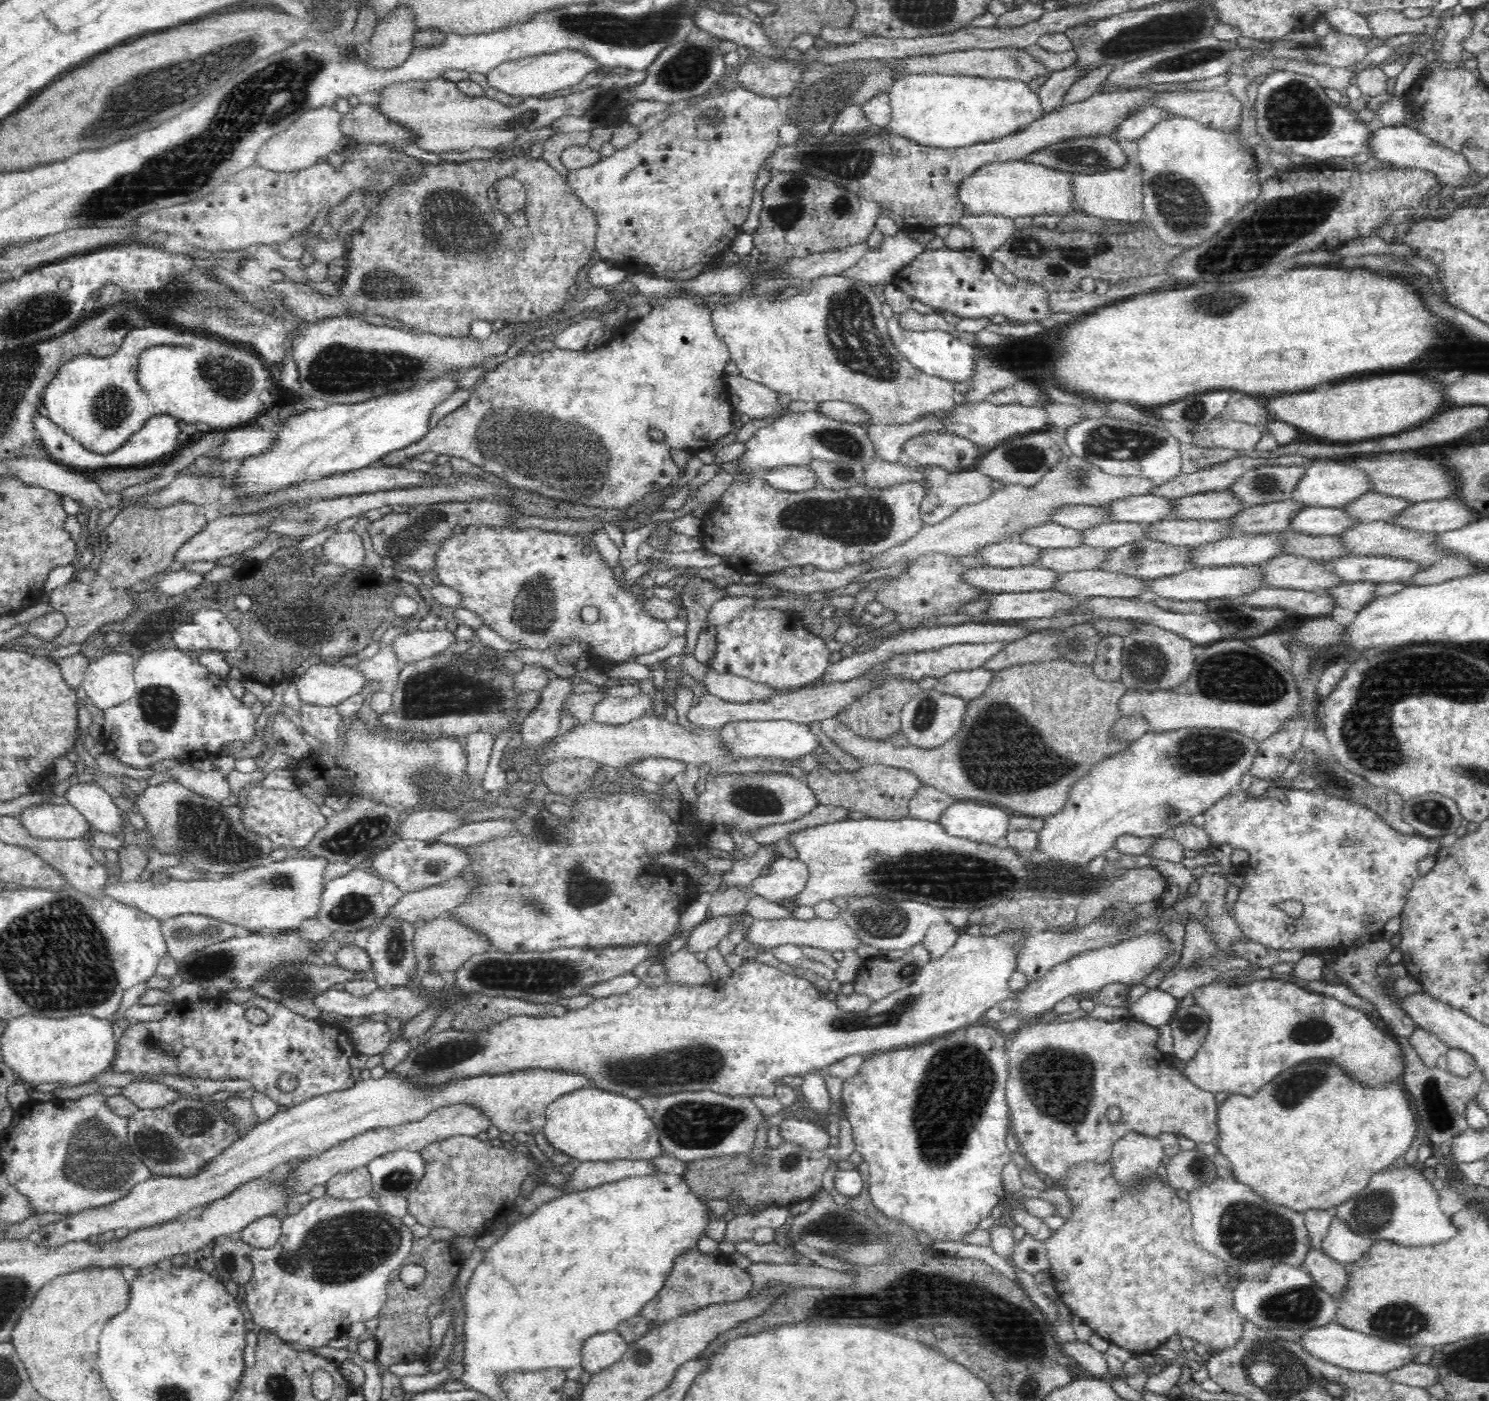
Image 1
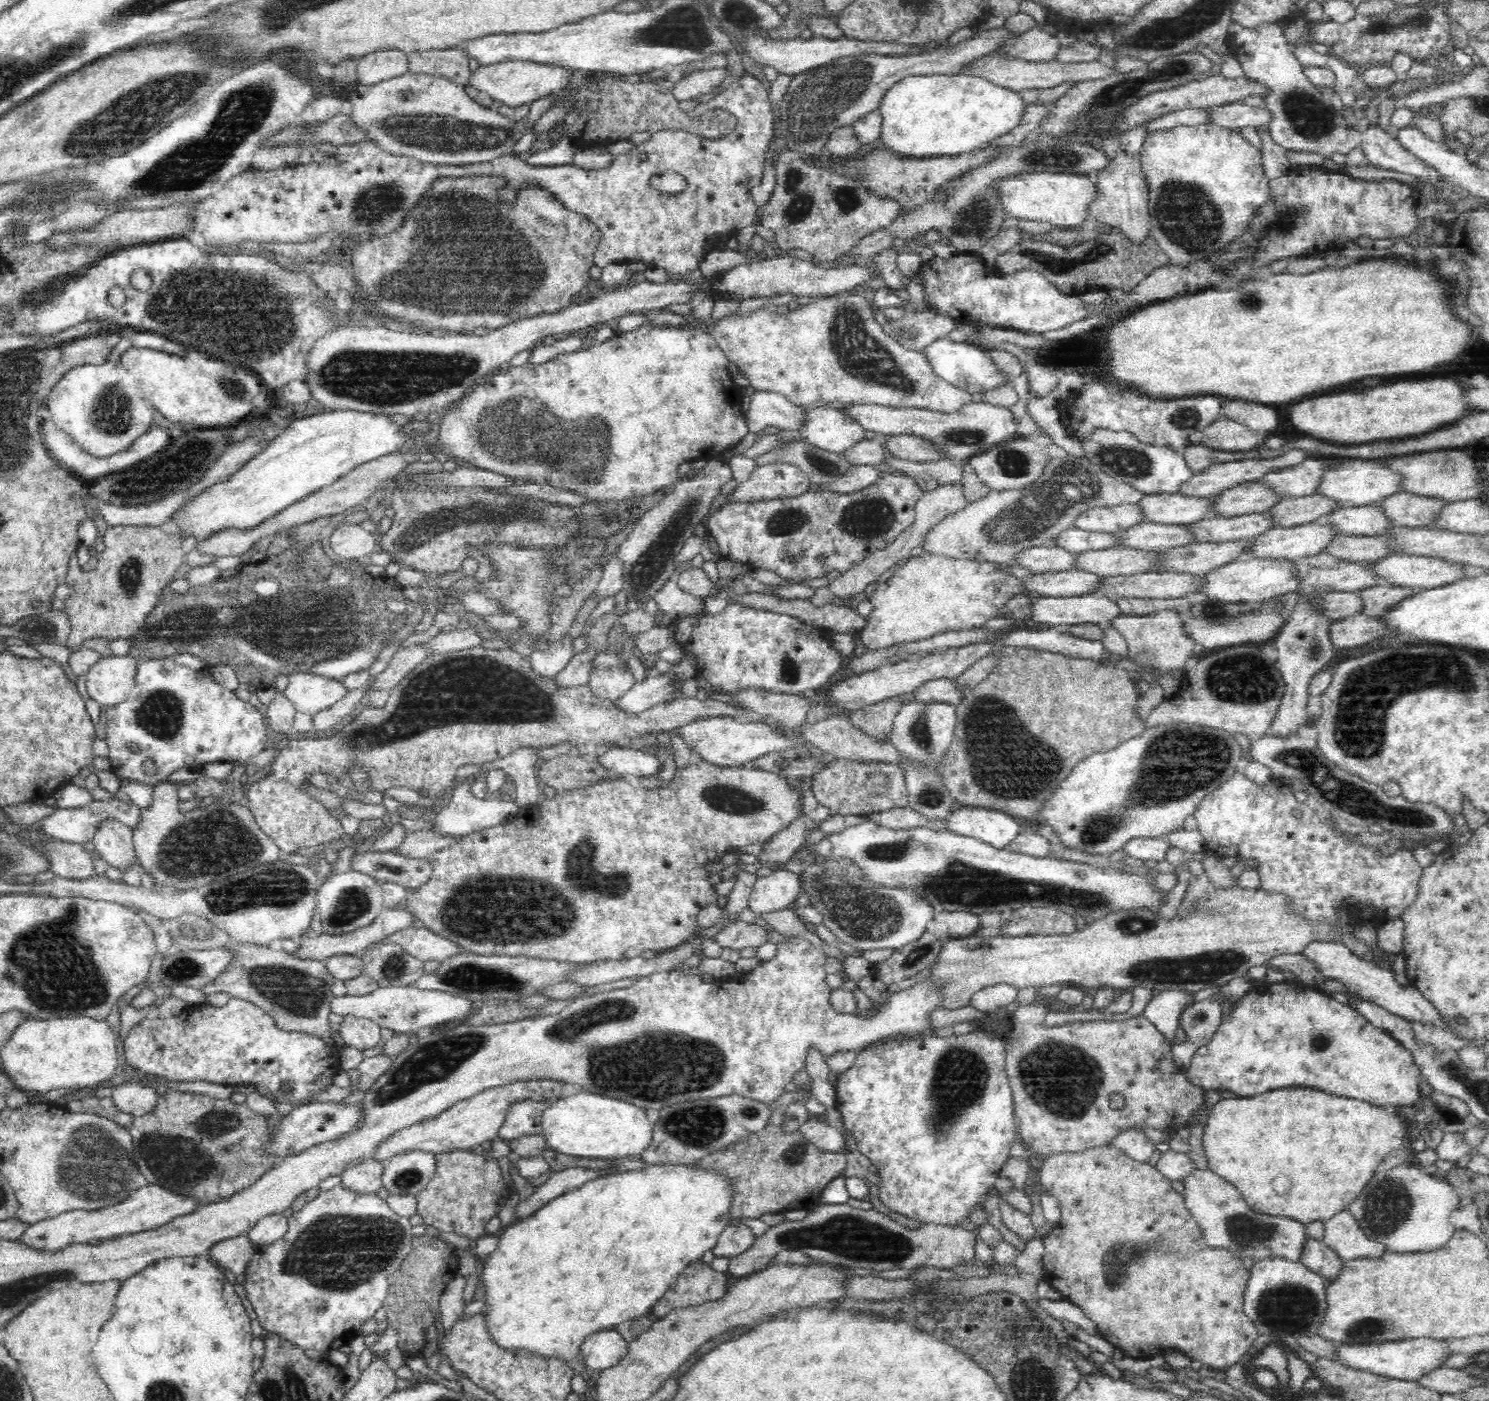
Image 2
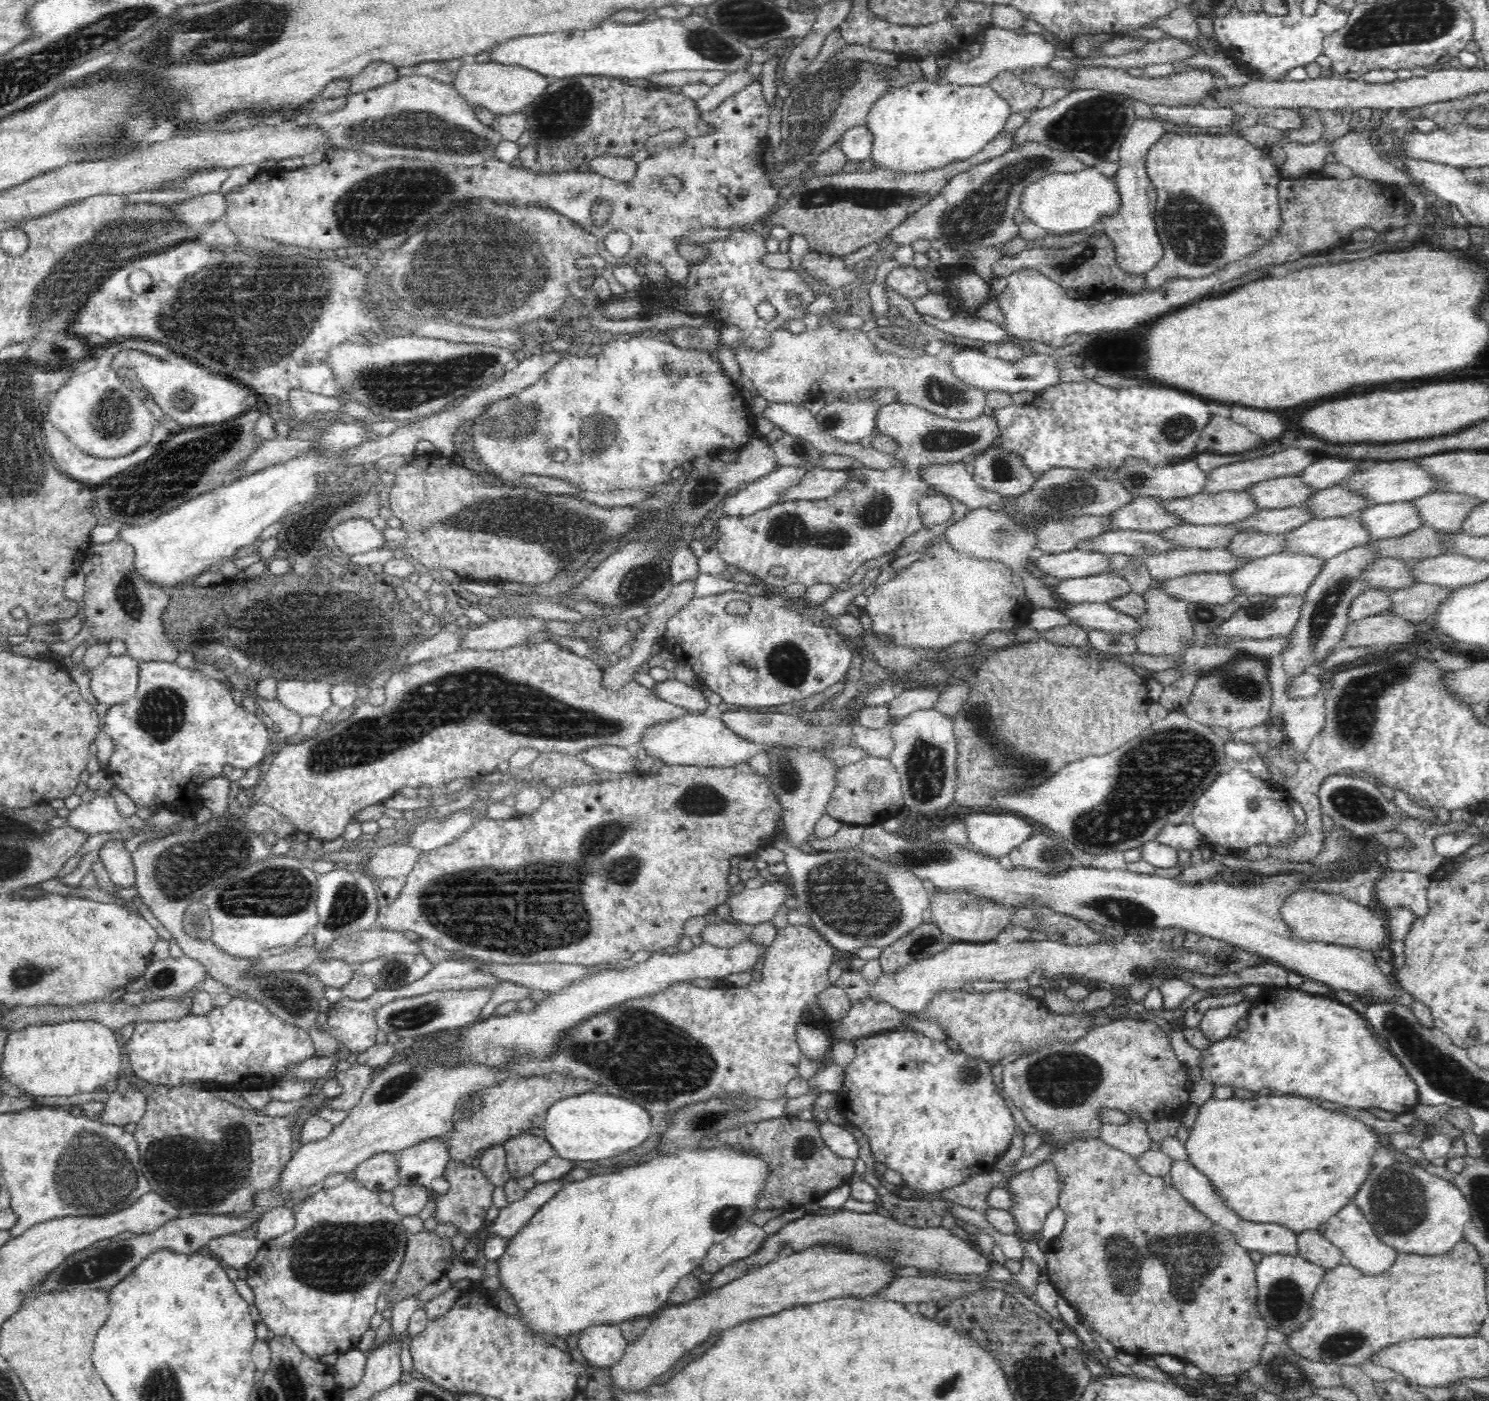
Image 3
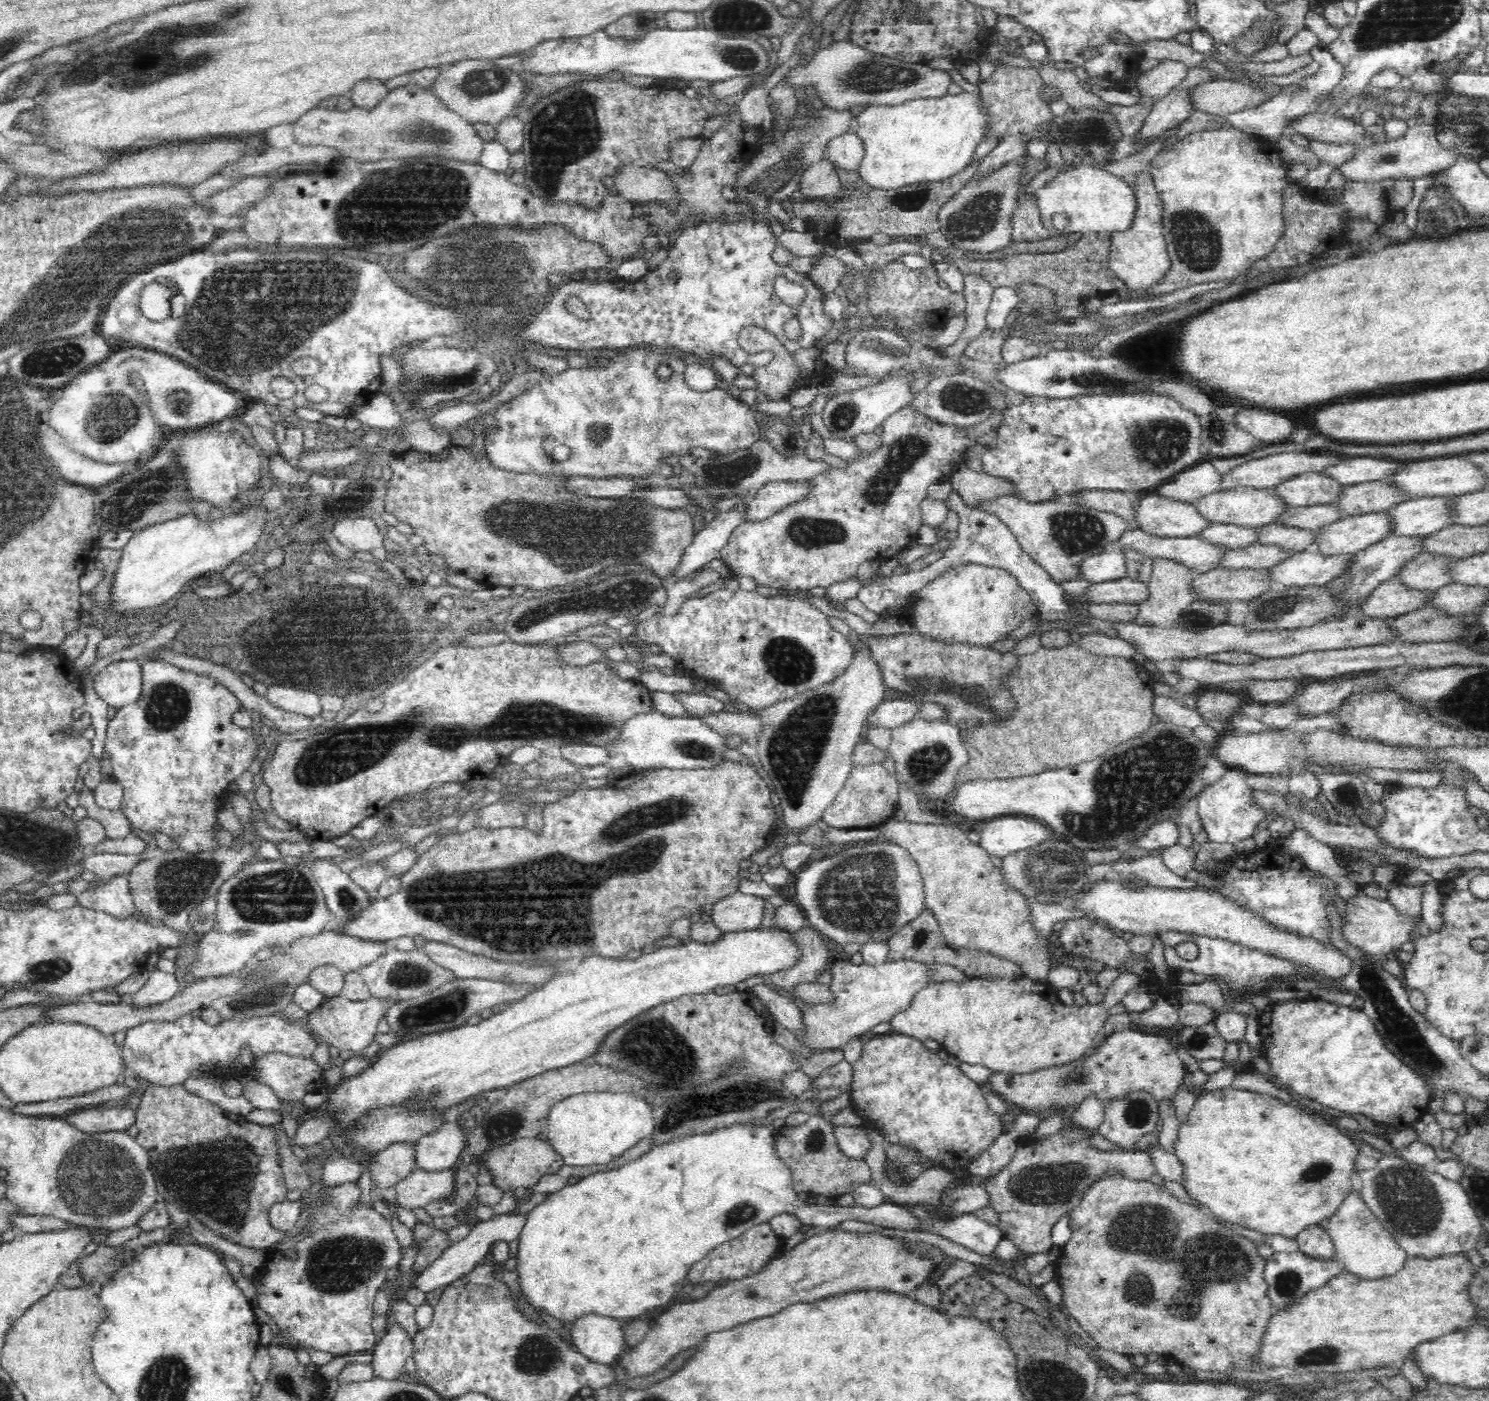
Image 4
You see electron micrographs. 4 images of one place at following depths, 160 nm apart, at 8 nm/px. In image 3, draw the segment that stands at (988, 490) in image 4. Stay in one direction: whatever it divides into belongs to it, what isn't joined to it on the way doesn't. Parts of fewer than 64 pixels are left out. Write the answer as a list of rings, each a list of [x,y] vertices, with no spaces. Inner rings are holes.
[[[997,445],[970,460],[974,466],[971,475],[981,489],[1015,497],[1037,482],[1037,474],[1031,474],[1020,458],[1001,452]]]

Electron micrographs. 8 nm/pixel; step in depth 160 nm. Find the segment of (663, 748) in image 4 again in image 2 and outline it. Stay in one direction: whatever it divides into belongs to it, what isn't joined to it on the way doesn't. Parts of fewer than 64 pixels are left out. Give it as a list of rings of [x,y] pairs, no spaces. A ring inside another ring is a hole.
[[[728,716],[692,721],[690,724],[680,725],[678,732],[682,734],[682,738],[686,740],[688,746],[694,746],[700,752],[705,763],[712,762],[720,767],[742,767],[760,756],[786,751],[798,746],[802,747],[800,743],[793,743],[793,740],[788,739],[784,734],[777,733],[777,728],[772,728],[761,720],[744,723]]]

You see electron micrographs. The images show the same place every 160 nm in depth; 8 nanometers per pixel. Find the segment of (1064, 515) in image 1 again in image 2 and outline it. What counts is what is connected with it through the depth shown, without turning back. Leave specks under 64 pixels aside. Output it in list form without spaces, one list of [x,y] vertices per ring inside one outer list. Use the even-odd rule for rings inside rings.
[[[1137,503],[1119,504],[1111,507],[1087,508],[1077,516],[1075,527],[1088,532],[1117,533],[1144,521],[1146,520]]]

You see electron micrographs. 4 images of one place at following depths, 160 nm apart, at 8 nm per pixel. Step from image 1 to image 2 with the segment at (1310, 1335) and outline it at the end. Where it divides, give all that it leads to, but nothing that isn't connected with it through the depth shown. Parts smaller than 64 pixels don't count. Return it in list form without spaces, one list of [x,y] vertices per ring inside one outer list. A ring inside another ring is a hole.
[[[1416,1337],[1409,1340],[1378,1344],[1360,1344],[1359,1347],[1348,1344],[1347,1347],[1336,1347],[1336,1357],[1334,1359],[1350,1368],[1368,1370],[1400,1380],[1417,1381],[1434,1368],[1446,1366],[1446,1364],[1442,1364],[1442,1360],[1450,1356],[1446,1346],[1448,1346],[1446,1340],[1435,1340],[1428,1337]]]

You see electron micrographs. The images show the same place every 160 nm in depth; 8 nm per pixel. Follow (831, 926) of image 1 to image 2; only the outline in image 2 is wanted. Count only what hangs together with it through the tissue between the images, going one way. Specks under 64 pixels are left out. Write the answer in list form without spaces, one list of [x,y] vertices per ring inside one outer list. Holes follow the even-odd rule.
[[[736,921],[728,924],[715,934],[713,939],[723,948],[740,951],[742,948],[757,948],[762,944],[766,944],[770,940],[770,936],[766,928],[762,927],[761,921],[754,923]]]

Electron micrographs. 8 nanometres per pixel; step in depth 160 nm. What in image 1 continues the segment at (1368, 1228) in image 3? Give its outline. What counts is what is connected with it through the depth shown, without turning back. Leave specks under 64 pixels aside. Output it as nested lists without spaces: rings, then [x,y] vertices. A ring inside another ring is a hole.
[[[1334,1217],[1320,1250],[1348,1267],[1368,1253],[1374,1244],[1374,1240],[1352,1231],[1343,1218]]]

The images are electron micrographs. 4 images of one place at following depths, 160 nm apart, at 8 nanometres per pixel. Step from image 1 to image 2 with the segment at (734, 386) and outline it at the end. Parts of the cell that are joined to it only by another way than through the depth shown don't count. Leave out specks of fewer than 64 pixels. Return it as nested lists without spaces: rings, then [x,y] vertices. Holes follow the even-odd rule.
[[[756,391],[745,401],[749,432],[759,433],[766,426],[776,426],[781,431],[799,431],[806,412],[802,407],[774,392]]]

